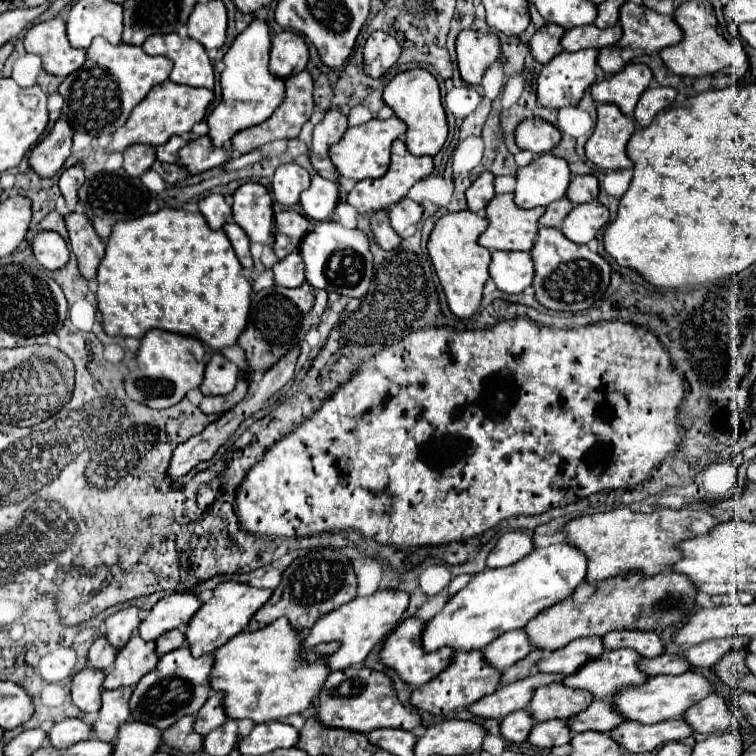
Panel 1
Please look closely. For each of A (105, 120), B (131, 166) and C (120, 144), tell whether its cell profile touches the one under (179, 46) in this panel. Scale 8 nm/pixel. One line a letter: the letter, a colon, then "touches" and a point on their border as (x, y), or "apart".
A: touches (160, 55)
B: apart
C: touches (189, 85)

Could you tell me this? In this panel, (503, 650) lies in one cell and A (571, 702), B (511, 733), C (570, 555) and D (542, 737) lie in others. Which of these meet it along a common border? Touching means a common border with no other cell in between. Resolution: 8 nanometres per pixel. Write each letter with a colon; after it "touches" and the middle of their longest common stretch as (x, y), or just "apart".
A: apart
B: apart
C: touches (504, 633)
D: apart

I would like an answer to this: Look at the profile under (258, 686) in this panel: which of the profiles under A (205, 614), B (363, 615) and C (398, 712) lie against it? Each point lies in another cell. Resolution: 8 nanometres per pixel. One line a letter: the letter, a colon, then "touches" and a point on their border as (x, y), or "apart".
A: touches (230, 639)
B: touches (332, 654)
C: touches (321, 687)

